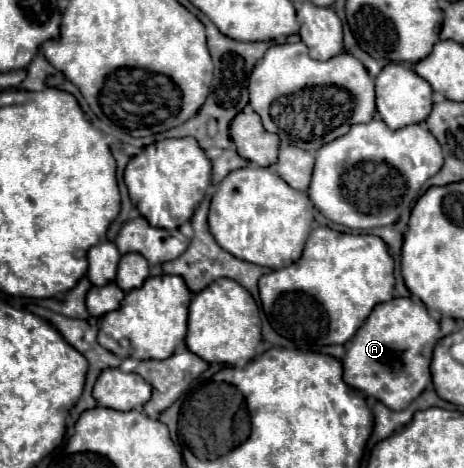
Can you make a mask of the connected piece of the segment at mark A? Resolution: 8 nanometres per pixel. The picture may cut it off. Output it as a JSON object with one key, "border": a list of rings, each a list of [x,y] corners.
{"border":[[[398,297],[388,303],[380,303],[374,307],[374,311],[366,319],[366,323],[356,331],[354,339],[346,347],[346,357],[342,359],[344,381],[370,397],[376,397],[388,409],[402,411],[432,383],[430,361],[432,361],[432,349],[438,339],[442,339],[440,325],[438,325],[438,321],[434,321],[428,315],[428,311],[422,303],[416,303],[406,297]]]}

